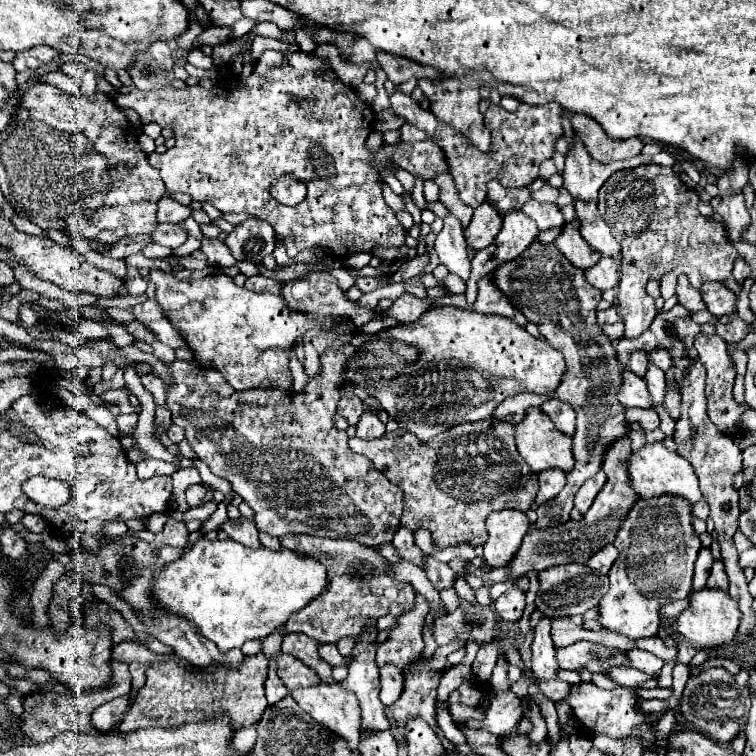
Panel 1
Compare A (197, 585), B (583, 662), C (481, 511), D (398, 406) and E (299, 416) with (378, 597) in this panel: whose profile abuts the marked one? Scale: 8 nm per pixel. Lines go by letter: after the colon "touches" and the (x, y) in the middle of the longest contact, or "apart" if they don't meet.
A: touches (310, 601)
B: apart
C: apart
D: apart
E: touches (367, 546)

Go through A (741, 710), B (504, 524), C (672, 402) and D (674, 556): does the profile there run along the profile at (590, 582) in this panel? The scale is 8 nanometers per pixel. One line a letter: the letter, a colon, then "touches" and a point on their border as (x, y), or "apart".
A: apart
B: apart
C: apart
D: touches (607, 590)

